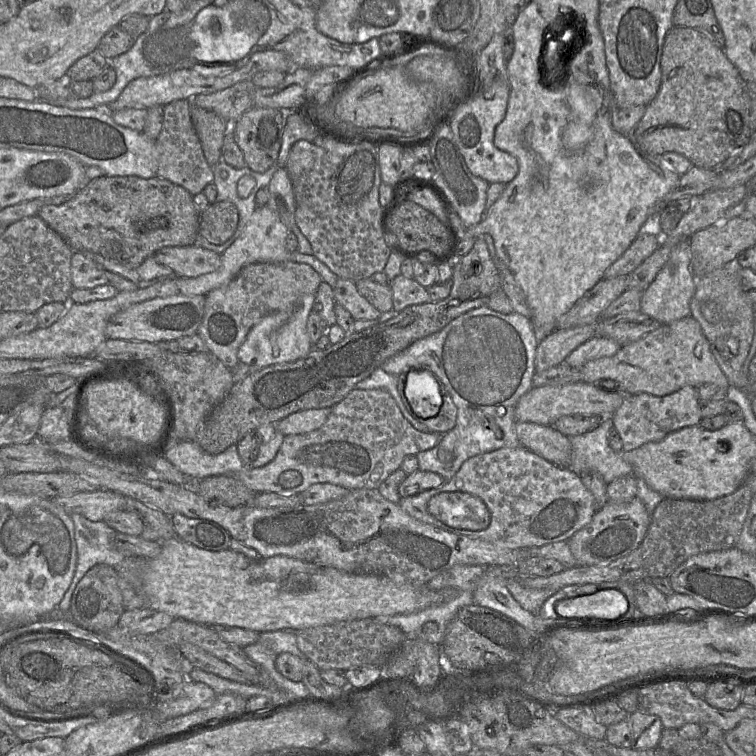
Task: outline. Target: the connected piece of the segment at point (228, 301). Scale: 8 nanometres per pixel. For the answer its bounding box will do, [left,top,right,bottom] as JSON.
[197,261,321,370]

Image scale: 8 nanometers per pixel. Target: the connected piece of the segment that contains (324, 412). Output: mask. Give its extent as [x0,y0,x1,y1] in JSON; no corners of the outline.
[275,407,332,436]

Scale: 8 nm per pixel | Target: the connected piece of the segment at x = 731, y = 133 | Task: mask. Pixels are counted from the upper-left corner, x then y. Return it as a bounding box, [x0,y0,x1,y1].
[632,27,751,169]

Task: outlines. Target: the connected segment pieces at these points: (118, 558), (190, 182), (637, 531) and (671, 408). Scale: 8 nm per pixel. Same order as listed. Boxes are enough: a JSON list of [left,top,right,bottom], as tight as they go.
[[58,513,125,616],[155,100,214,196],[566,497,651,566],[612,386,702,452]]

